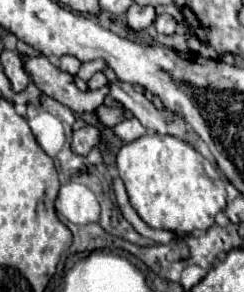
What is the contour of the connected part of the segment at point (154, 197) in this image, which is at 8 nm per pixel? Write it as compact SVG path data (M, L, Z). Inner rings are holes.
M145 134L117 152L117 172L125 182L131 206L151 228L173 232L207 230L215 224L217 212L225 208L225 186L217 170L193 146L175 136Z

